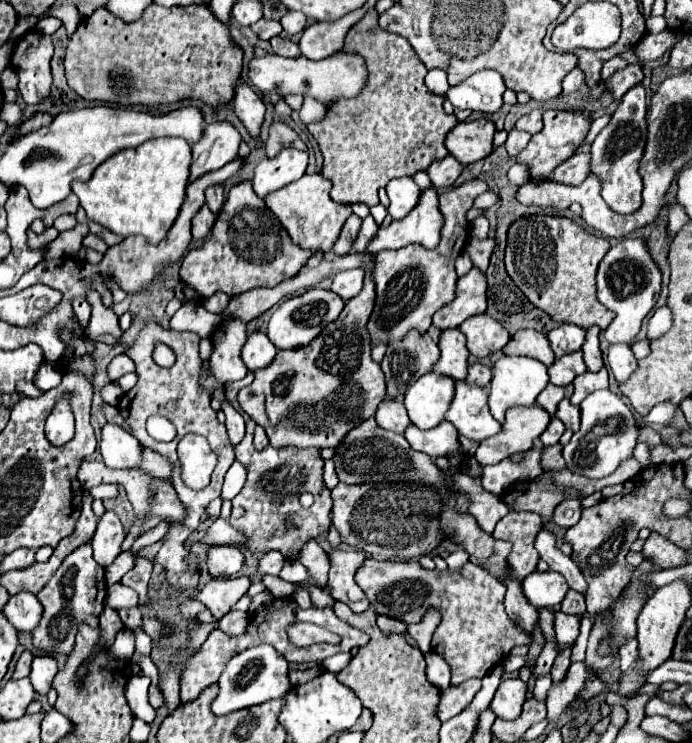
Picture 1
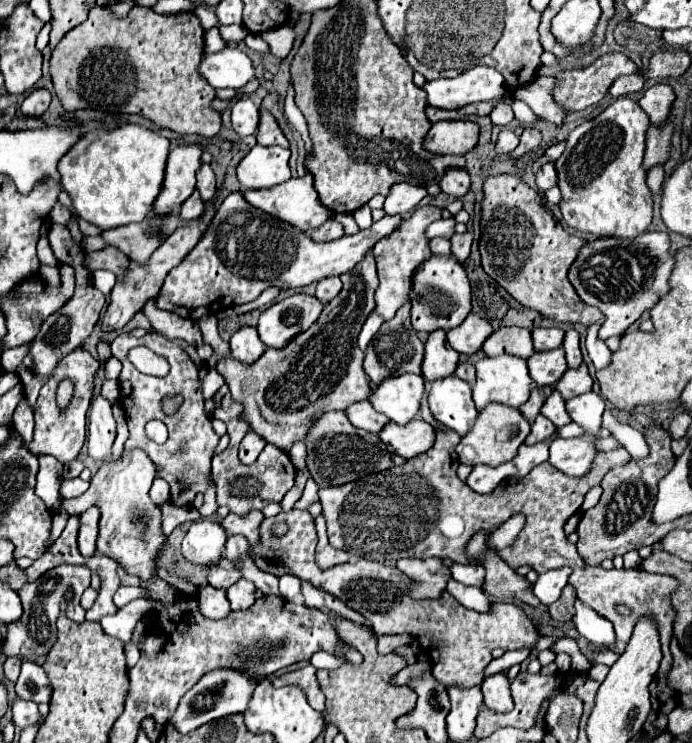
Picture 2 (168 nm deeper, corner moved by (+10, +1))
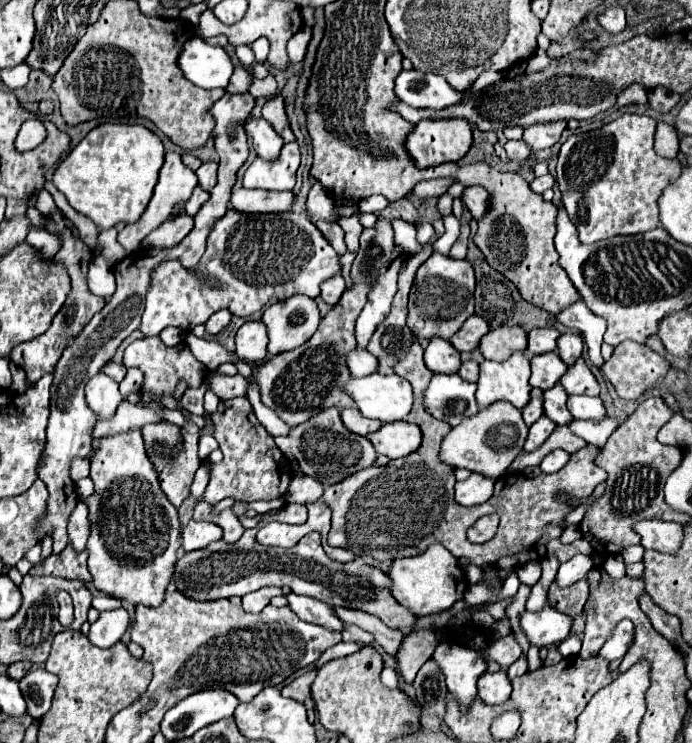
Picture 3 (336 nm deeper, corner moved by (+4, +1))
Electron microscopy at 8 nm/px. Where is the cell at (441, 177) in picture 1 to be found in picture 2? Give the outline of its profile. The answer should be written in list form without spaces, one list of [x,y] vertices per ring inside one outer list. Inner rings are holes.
[[[448,170],[440,180],[440,188],[448,196],[462,198],[470,190],[470,176],[464,170]]]

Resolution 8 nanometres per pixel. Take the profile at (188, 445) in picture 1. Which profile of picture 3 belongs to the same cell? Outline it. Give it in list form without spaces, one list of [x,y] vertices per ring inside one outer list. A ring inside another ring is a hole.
[[[246,396],[234,400],[220,400],[218,410],[212,414],[214,420],[214,438],[224,452],[224,460],[212,466],[210,484],[206,488],[206,502],[216,504],[224,498],[234,498],[240,502],[254,500],[276,500],[288,492],[292,480],[292,468],[288,458],[278,450],[274,438],[266,434],[266,428],[254,416],[250,400]],[[268,456],[268,468],[266,468]]]

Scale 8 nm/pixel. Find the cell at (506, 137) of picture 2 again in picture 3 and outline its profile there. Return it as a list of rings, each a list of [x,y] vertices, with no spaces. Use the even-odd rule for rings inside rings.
[[[508,140],[504,144],[504,150],[510,160],[528,160],[530,158],[530,148],[524,140]]]

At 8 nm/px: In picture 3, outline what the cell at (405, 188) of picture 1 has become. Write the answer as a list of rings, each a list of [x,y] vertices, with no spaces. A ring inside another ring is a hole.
[[[440,178],[440,180],[422,180],[414,186],[412,194],[416,198],[432,198],[432,196],[442,196],[446,194],[448,186],[452,184],[452,178]]]

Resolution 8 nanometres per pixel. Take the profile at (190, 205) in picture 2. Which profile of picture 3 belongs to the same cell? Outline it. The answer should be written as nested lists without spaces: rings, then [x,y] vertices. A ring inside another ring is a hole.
[[[200,186],[194,190],[194,194],[190,196],[190,200],[186,202],[186,214],[188,216],[196,216],[196,212],[202,208],[202,204],[208,200],[208,192],[206,190],[202,190]]]

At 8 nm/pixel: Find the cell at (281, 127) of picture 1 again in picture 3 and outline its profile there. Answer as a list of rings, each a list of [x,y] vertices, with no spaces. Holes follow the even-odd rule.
[[[282,96],[270,98],[262,108],[262,116],[272,124],[272,128],[282,136],[284,142],[294,142],[294,134],[290,130],[290,124],[288,124],[288,118],[286,118],[286,112],[284,112]]]

